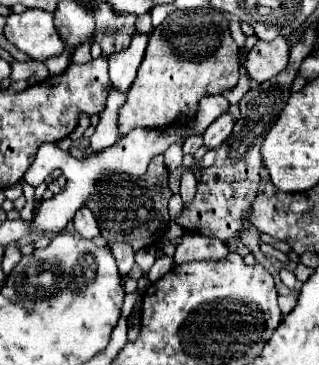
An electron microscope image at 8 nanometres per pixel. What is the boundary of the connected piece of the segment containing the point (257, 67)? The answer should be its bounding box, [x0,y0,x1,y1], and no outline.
[242,36,288,82]

